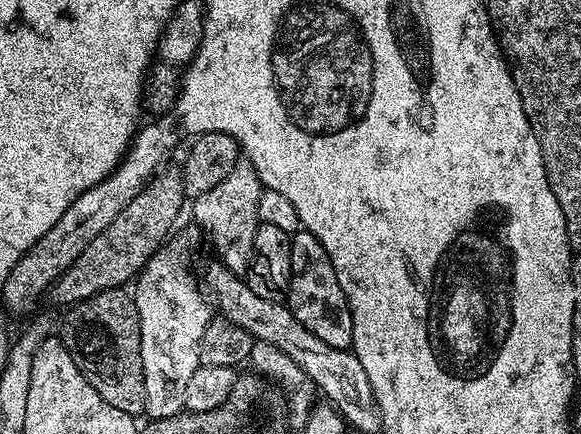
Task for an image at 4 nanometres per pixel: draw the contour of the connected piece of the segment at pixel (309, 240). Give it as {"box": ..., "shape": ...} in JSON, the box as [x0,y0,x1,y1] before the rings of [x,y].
{"box":[285,229,353,349],"shape":[[[302,229],[291,236],[291,284],[285,302],[293,317],[297,317],[297,321],[301,321],[313,337],[321,337],[321,341],[325,341],[325,345],[333,345],[333,349],[351,347],[353,317],[345,293],[337,281],[337,273],[333,273],[333,261],[329,261],[325,245],[321,245],[313,233]]]}

